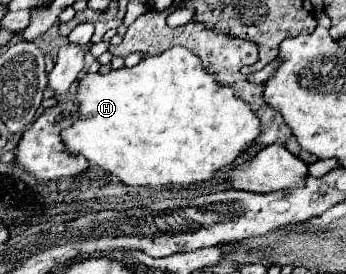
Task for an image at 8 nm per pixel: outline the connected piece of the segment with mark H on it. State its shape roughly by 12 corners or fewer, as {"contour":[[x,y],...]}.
{"contour":[[180,46],[86,72],[64,146],[128,186],[186,186],[260,134]]}

